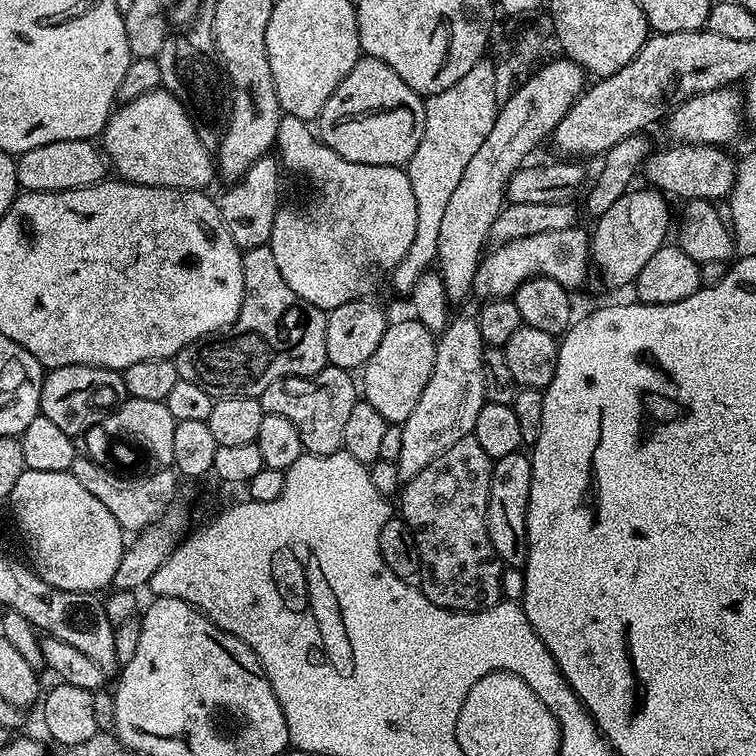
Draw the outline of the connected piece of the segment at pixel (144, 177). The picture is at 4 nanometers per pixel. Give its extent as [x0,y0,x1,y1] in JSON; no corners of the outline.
[102,87,218,192]

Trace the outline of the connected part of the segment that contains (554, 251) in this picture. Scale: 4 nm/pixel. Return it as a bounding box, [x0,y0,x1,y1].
[472,226,590,302]

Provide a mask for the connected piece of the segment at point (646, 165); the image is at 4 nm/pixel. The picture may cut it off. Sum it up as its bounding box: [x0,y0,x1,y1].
[642,144,737,202]

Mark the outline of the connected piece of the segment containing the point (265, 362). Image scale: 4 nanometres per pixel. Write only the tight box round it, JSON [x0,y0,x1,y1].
[174,244,329,398]

